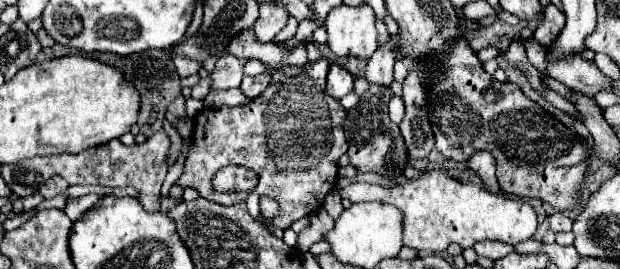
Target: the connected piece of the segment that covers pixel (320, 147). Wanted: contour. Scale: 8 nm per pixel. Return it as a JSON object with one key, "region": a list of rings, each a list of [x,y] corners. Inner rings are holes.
{"region":[[[319,59],[305,65],[289,65],[283,69],[277,69],[271,77],[271,83],[267,89],[241,107],[219,107],[219,109],[203,109],[195,115],[195,129],[193,129],[193,143],[189,147],[187,159],[185,159],[185,171],[175,181],[181,189],[195,189],[201,197],[221,203],[221,205],[233,205],[235,201],[245,201],[243,193],[217,193],[211,185],[215,171],[225,165],[245,165],[257,173],[257,187],[255,193],[267,195],[279,203],[277,217],[265,221],[267,227],[277,229],[289,229],[293,221],[307,217],[315,213],[323,205],[325,195],[335,187],[337,181],[337,161],[341,155],[347,153],[347,141],[343,135],[341,123],[347,117],[347,111],[341,107],[339,101],[333,97],[327,97],[325,91],[325,77],[327,77],[327,61]]]}

